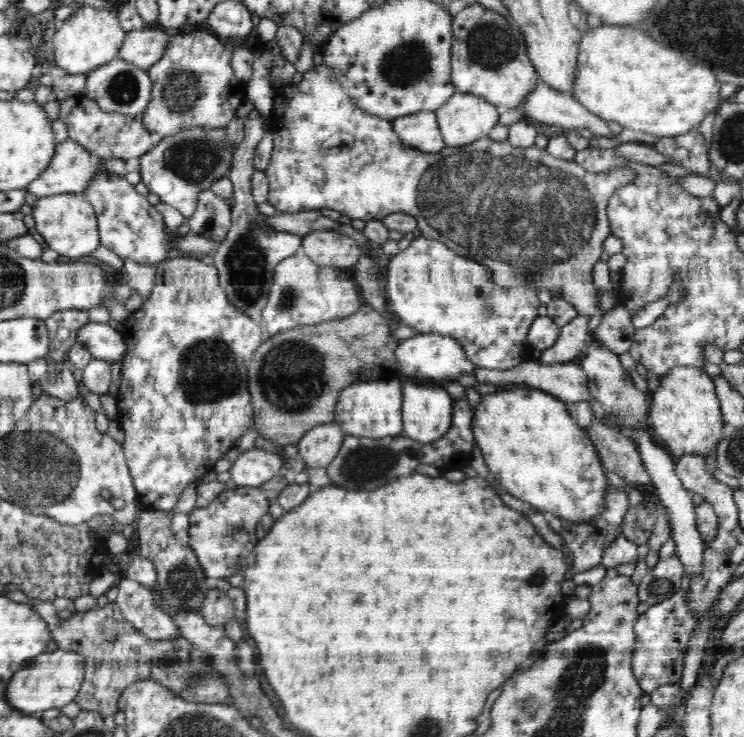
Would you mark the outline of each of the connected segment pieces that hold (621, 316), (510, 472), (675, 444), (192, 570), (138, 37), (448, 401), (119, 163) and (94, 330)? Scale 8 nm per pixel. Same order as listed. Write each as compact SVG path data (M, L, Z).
M622 304L605 312L599 328L586 342L586 346L595 340L598 345L604 345L606 349L610 349L616 354L620 355L628 351L637 331L632 324L632 315L631 311Z
M507 385L493 394L483 395L472 417L474 440L495 482L512 496L528 502L544 514L572 522L593 521L605 507L608 481L602 462L588 433L570 415L566 403L554 395L528 385Z
M682 365L671 368L669 373L665 374L659 380L659 386L649 395L649 411L648 422L652 425L654 434L664 442L664 448L674 458L678 458L683 454L696 454L698 456L706 456L709 450L719 443L722 438L723 414L719 403L719 398L715 393L713 380L700 367L690 365Z
M144 510L138 516L138 540L140 556L150 559L155 566L156 589L148 588L153 594L154 606L162 609L168 616L178 612L198 612L210 587L206 573L198 562L196 553L189 543L189 513Z
M138 29L125 32L117 58L138 68L150 68L164 52L169 35L159 29Z
M400 378L402 387L401 434L414 440L429 443L444 437L452 422L453 399L444 386L419 385L412 380Z
M68 138L64 142L56 143L54 154L46 170L43 170L42 174L30 182L26 190L38 198L46 198L46 196L54 196L54 194L84 194L88 183L93 181L93 176L100 171L108 171L108 173L124 177L126 160L122 158L95 158L79 142Z
M89 322L89 324L79 329L75 343L81 344L86 348L94 359L106 360L110 364L119 360L122 361L126 354L126 340L113 323Z

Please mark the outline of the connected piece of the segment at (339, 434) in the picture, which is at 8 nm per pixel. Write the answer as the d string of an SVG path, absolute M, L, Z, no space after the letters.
M334 422L314 426L297 442L299 455L310 468L326 468L338 454L346 435Z

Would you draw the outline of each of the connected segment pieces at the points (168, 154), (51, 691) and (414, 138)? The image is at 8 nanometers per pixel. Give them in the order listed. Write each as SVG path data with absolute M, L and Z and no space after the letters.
M196 126L182 130L174 136L158 139L152 150L140 157L141 182L166 203L190 219L197 208L198 194L210 190L214 180L227 176L236 148L226 146L227 133L224 128Z
M56 649L40 654L48 658L46 662L36 662L30 668L14 674L14 680L8 686L8 703L18 712L28 715L40 715L49 709L61 709L77 698L85 678L85 664L82 655Z
M418 111L390 121L392 130L408 147L437 153L446 146L435 111Z

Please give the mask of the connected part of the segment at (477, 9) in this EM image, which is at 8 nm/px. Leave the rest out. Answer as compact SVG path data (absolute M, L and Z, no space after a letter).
M478 3L460 10L451 25L451 81L457 92L482 96L500 109L518 110L539 80L521 30L510 18Z

